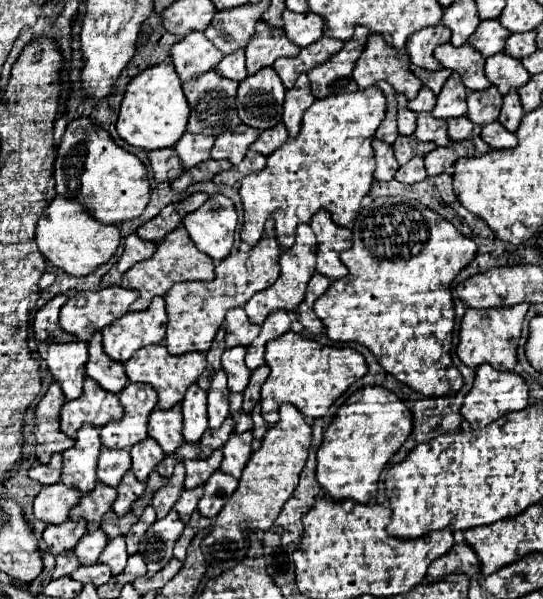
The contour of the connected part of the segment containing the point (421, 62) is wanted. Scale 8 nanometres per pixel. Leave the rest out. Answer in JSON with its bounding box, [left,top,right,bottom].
[406,25,450,69]

